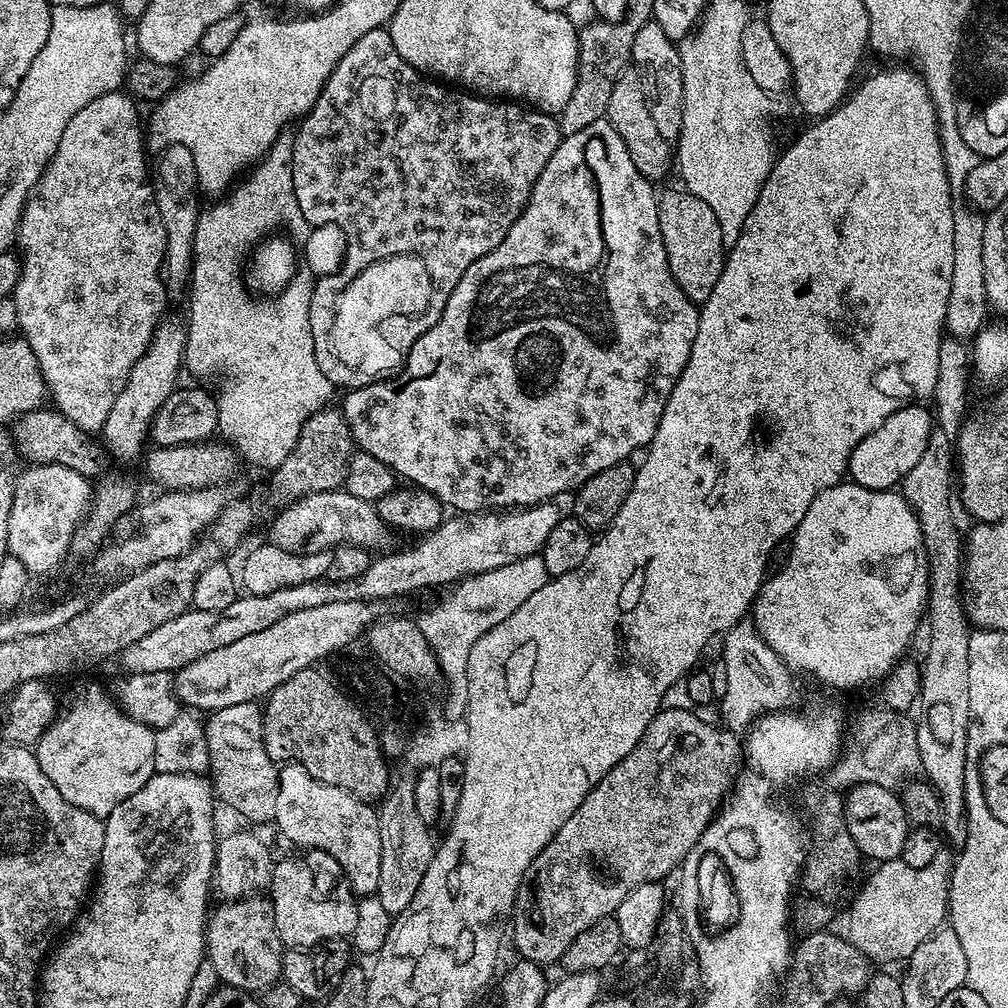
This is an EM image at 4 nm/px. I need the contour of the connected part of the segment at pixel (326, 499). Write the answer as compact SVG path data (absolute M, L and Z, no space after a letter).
M337 490L319 492L303 496L301 500L293 500L291 504L281 507L281 511L272 520L272 529L267 539L282 550L290 550L294 554L314 554L335 550L341 545L369 550L387 549L390 529L376 513L375 503L371 500L354 498L354 494Z

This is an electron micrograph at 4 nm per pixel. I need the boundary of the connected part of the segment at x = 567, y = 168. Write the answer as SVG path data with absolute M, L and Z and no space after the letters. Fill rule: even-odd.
M607 119L586 126L586 130L578 130L578 134L564 136L558 150L554 150L550 162L546 162L546 170L542 170L528 199L528 205L522 210L522 214L514 222L514 226L510 226L506 238L502 238L502 242L498 246L494 246L494 250L490 250L490 254L478 258L478 262L474 262L474 266L470 266L470 270L466 270L466 274L462 274L458 286L454 286L454 294L450 294L450 298L446 302L446 310L442 310L442 318L438 318L438 322L434 322L434 326L430 326L430 330L426 330L426 334L422 334L422 338L418 338L414 342L414 346L408 351L408 357L404 359L404 367L391 378L376 378L371 382L361 383L364 384L361 388L345 394L342 411L352 431L355 447L361 452L378 458L378 462L382 462L387 468L392 469L401 481L434 494L434 498L438 498L441 505L447 506L449 509L451 509L450 507L457 508L456 512L460 514L480 514L485 510L496 509L519 510L533 504L555 501L557 499L555 496L560 496L563 492L575 493L577 488L582 487L590 478L594 478L594 474L602 474L602 470L610 470L610 466L625 463L628 456L634 454L634 450L647 448L658 430L662 410L666 410L666 402L670 398L682 370L686 370L686 362L690 358L694 338L698 335L698 318L700 317L698 305L690 298L686 298L686 294L682 294L678 282L674 282L674 274L670 274L670 262L666 258L666 246L662 242L662 230L658 226L658 206L656 205L658 192L657 189L652 188L655 188L653 181L645 178L638 170L638 166L634 166L634 158L630 158L630 150L626 150L626 142L622 142L622 138L618 138L618 130L614 130L614 126L609 124ZM594 166L596 166L596 174L598 174L598 188L594 184Z

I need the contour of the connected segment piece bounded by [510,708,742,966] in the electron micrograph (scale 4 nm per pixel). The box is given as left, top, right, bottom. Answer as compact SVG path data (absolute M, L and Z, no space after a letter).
M670 708L657 712L656 717L650 722L650 726L646 726L646 734L642 734L638 746L634 746L634 750L630 750L630 754L626 754L626 758L622 758L622 762L618 762L618 766L614 766L614 770L610 770L610 774L606 774L606 778L602 778L602 782L598 782L598 786L594 786L588 791L586 798L582 798L582 806L578 806L578 810L574 810L574 814L570 814L570 818L566 818L562 830L558 830L558 834L554 834L554 838L541 850L538 858L534 858L530 862L530 866L518 886L516 906L510 917L510 940L512 936L512 944L520 951L519 955L523 959L541 966L549 966L548 964L554 963L555 960L556 963L563 961L570 942L574 942L574 938L578 938L578 934L582 934L582 930L590 930L590 926L594 926L594 922L609 919L622 902L622 898L626 898L626 894L630 894L630 890L643 884L663 881L665 879L663 876L670 875L672 871L673 875L683 865L690 850L698 842L698 838L715 820L716 813L728 799L742 771L742 740L741 737L736 737L739 735L735 731L723 726L715 728L714 725L707 724L702 717L695 716L695 714L696 712L692 710Z

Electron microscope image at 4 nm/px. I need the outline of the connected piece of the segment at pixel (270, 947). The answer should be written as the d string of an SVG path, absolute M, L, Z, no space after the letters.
M253 894L239 900L224 900L211 909L204 930L206 960L223 983L253 994L263 994L281 979L286 947L275 928L272 901L267 895Z

